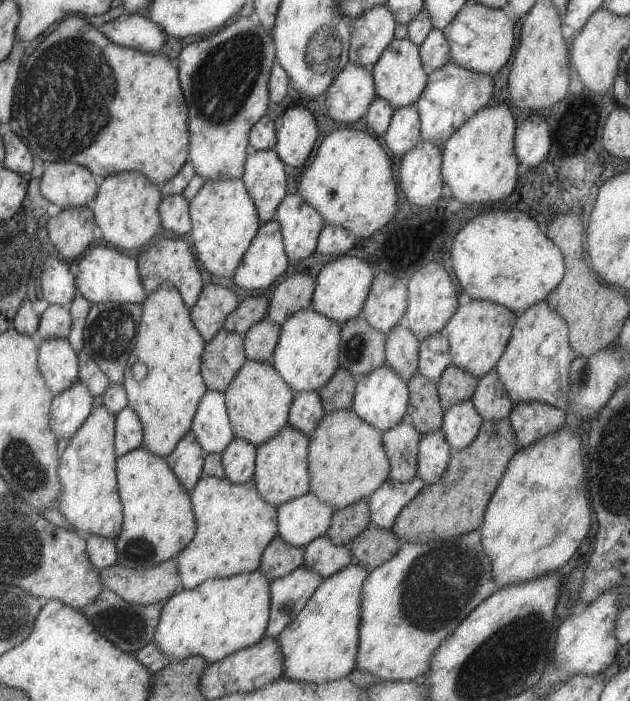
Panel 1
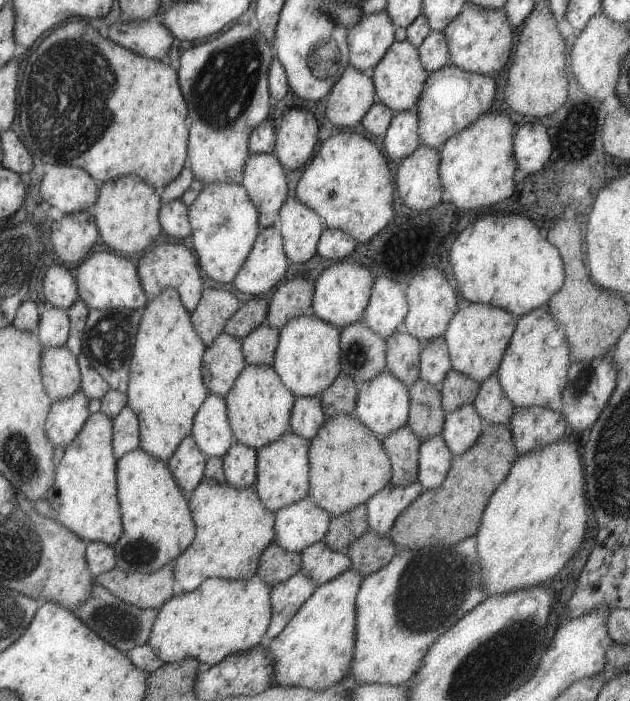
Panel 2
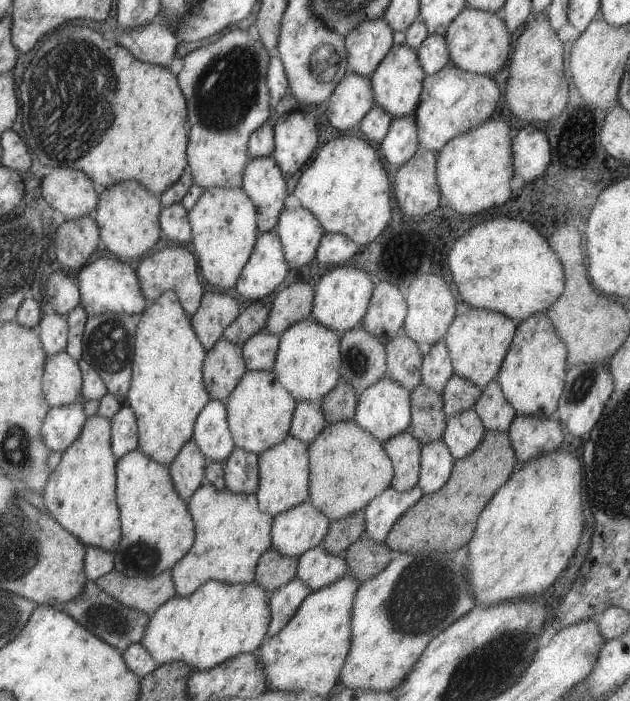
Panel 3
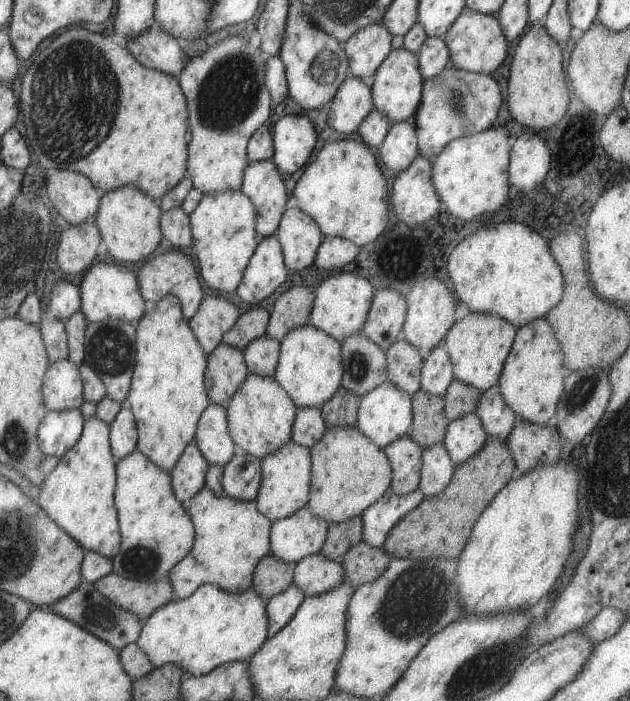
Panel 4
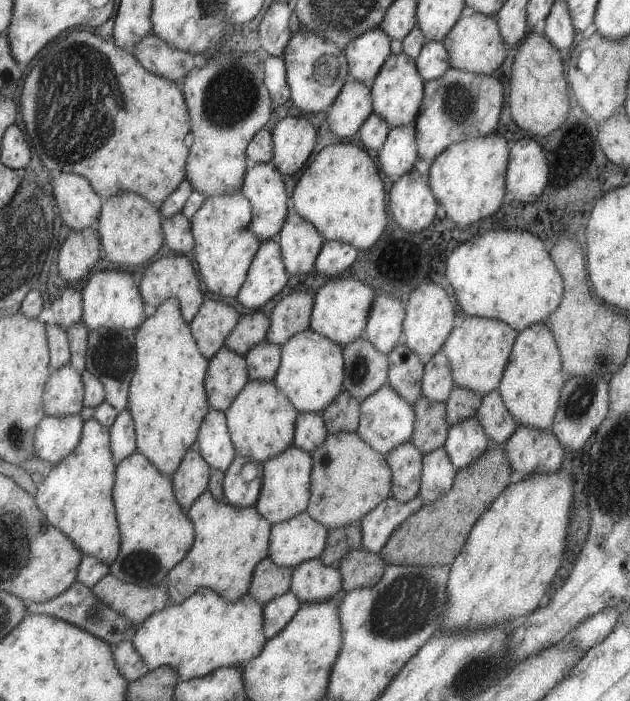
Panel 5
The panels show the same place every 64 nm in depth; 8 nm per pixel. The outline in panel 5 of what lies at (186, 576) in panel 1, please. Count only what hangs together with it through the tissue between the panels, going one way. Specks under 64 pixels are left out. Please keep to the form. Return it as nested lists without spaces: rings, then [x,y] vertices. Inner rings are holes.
[[[205,489],[187,510],[188,516],[193,526],[195,538],[190,546],[189,552],[166,574],[166,588],[170,602],[175,604],[183,602],[192,595],[198,588],[209,588],[227,602],[235,602],[249,590],[251,577],[255,565],[260,560],[268,556],[268,538],[270,524],[257,511],[255,506],[245,506],[245,508],[235,508],[229,502],[217,502],[211,492]]]

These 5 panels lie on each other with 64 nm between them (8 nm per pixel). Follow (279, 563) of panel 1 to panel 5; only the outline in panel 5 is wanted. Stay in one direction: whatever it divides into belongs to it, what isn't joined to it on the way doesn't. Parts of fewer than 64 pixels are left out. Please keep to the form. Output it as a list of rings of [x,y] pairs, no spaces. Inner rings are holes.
[[[267,556],[255,565],[248,592],[255,602],[264,605],[290,590],[291,575],[292,569],[273,564]]]

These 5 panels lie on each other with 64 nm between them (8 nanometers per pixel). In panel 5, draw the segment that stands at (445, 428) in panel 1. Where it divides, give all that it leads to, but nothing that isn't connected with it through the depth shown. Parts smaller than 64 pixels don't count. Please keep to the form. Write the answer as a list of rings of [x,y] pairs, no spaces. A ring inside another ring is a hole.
[[[476,416],[467,417],[448,427],[443,450],[454,468],[461,469],[477,460],[489,447],[485,431]]]

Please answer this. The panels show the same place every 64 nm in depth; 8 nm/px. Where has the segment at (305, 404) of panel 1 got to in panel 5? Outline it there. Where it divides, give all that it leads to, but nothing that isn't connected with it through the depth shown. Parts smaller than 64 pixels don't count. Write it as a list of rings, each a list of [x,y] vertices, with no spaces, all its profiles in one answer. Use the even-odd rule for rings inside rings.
[[[299,412],[294,422],[292,444],[311,453],[325,440],[328,432],[320,412]]]

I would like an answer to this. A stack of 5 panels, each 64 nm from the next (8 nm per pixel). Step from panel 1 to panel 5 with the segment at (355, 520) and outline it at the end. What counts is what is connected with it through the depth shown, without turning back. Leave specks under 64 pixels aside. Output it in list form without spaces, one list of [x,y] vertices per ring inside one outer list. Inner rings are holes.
[[[360,521],[341,526],[341,528],[328,529],[325,548],[319,556],[321,564],[325,566],[337,564],[347,552],[362,548],[360,540]]]

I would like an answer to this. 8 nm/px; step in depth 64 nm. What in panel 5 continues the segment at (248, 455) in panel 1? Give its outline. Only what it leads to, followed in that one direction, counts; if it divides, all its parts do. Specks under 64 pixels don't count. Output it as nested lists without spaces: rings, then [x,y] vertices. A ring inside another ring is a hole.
[[[239,454],[231,460],[231,464],[227,466],[227,470],[223,472],[222,491],[225,502],[235,508],[245,508],[245,506],[254,506],[257,502],[260,486],[262,482],[262,467],[257,465],[257,474],[250,482],[245,482],[241,478],[241,468],[243,464],[249,461],[245,456]]]

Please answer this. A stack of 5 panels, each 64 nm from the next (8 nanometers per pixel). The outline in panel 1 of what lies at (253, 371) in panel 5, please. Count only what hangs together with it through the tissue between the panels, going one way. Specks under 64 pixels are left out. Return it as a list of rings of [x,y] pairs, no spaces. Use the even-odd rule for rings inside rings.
[[[267,318],[252,324],[242,337],[246,360],[269,362],[279,333],[279,324],[269,321]]]

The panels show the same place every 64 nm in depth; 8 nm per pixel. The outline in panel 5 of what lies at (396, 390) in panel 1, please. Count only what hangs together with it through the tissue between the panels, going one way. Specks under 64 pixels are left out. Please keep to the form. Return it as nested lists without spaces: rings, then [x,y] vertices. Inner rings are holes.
[[[385,382],[379,390],[362,399],[359,406],[359,418],[356,432],[363,442],[371,446],[371,449],[379,454],[387,454],[393,450],[393,446],[399,446],[401,442],[407,442],[413,434],[415,415],[412,405],[401,398],[388,382]]]

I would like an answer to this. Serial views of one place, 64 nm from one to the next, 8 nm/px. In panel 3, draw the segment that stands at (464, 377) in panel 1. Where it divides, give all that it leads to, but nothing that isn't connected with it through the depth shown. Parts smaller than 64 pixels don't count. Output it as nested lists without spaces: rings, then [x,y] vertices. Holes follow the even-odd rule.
[[[451,374],[440,393],[446,418],[472,408],[480,394],[479,386],[471,384],[465,378],[458,377],[457,374]]]

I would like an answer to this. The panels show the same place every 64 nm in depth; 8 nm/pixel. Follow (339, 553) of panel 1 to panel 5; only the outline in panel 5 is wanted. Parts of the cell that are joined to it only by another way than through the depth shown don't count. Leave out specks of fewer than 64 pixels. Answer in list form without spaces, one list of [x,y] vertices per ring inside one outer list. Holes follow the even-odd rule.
[[[320,558],[305,560],[292,569],[290,578],[290,591],[295,594],[299,602],[321,602],[335,598],[342,592],[342,578],[336,564],[325,566],[321,564]]]

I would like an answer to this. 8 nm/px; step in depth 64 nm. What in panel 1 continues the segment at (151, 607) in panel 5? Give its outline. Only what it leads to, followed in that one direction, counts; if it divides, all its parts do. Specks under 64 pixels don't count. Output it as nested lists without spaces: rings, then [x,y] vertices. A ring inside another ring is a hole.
[[[175,557],[145,570],[131,570],[115,562],[100,570],[99,580],[121,600],[141,606],[161,605],[181,588]]]

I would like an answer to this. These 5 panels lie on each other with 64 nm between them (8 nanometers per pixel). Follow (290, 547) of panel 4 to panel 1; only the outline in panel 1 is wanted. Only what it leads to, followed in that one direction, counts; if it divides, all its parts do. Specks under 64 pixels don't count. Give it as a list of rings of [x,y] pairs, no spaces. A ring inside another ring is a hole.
[[[313,492],[277,506],[277,534],[289,546],[304,547],[329,528],[333,508]]]

